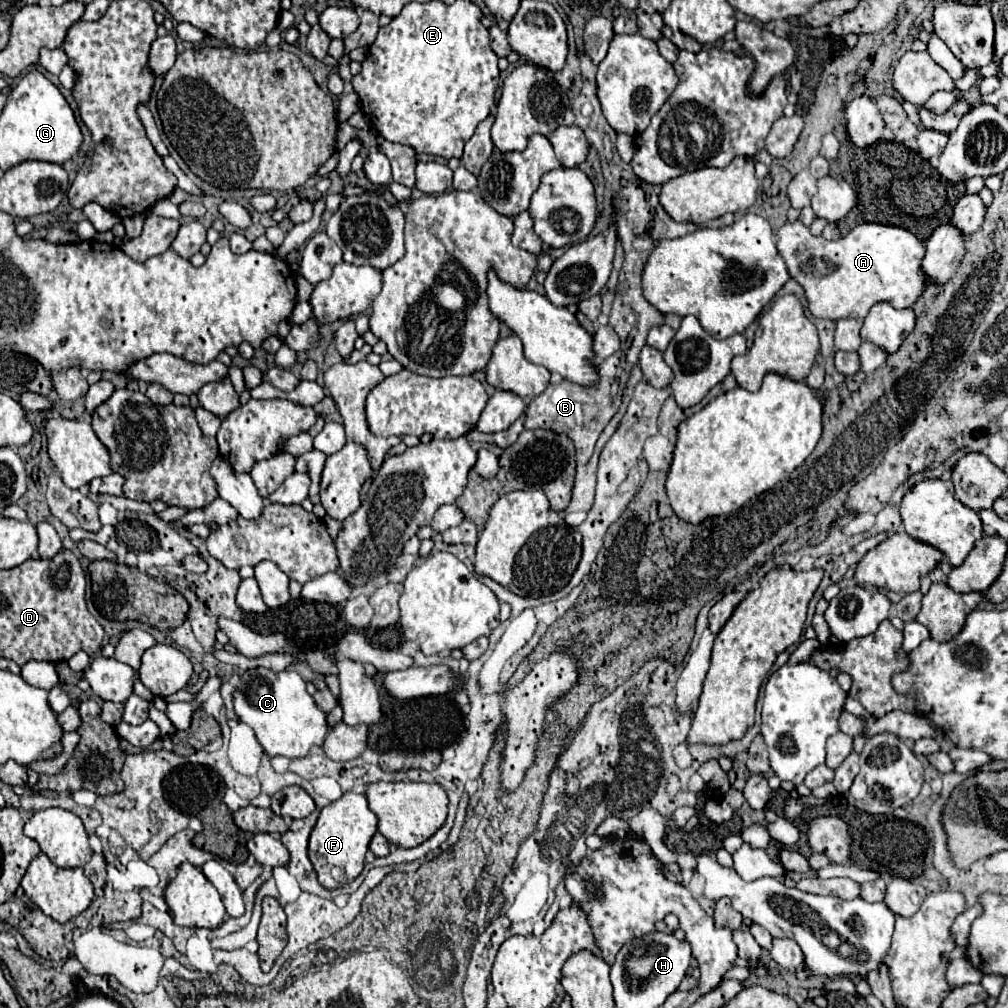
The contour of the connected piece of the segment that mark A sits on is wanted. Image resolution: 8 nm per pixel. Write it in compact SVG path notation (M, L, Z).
M795 221L795 223L785 223L781 229L777 229L775 241L781 257L787 263L789 275L805 287L809 311L815 317L831 321L847 317L863 319L869 313L869 309L881 301L891 303L895 309L913 307L927 285L927 277L921 267L921 261L925 257L925 245L911 231L903 227L863 223L837 241L825 241L823 237L813 237L801 221Z

